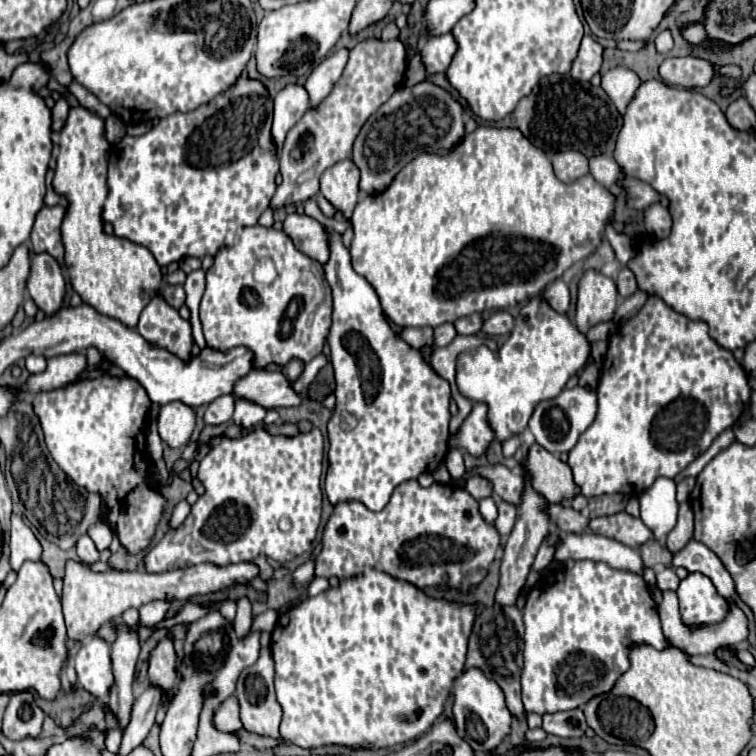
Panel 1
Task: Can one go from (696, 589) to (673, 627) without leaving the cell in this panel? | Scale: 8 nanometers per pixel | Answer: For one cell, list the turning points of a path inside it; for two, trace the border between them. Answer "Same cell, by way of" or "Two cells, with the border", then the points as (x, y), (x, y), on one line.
Two cells, with the border (677, 591), (682, 620), (686, 625), (690, 626), (714, 625), (715, 623), (720, 623), (728, 615), (729, 606), (731, 602)

